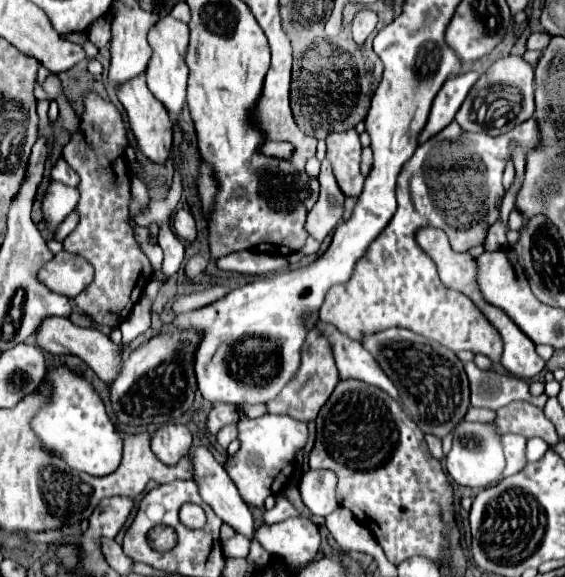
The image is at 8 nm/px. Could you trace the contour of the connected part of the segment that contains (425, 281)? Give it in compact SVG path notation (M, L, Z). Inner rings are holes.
M532 117L524 125L518 125L514 131L498 135L498 137L490 137L486 133L468 133L456 121L452 121L438 135L434 135L426 143L418 145L416 153L402 167L402 171L398 175L396 189L398 206L394 217L384 227L384 231L370 243L366 253L356 261L352 277L344 285L332 285L332 289L326 293L326 299L320 307L320 319L330 325L336 325L342 333L346 333L348 337L352 337L356 341L362 341L362 335L378 333L388 327L404 327L404 329L410 329L418 335L438 341L440 345L448 347L454 353L458 353L458 351L482 353L490 361L498 363L502 357L500 333L496 329L492 329L490 321L480 313L480 309L472 301L468 301L468 297L464 293L448 289L438 279L434 261L416 243L416 231L422 227L442 229L448 235L454 251L468 251L476 245L482 245L490 225L494 225L498 221L500 203L504 197L502 173L506 167L506 159L510 157L510 151L508 151L510 139L520 141L520 147L524 153L530 147L536 147L538 145L536 119Z

